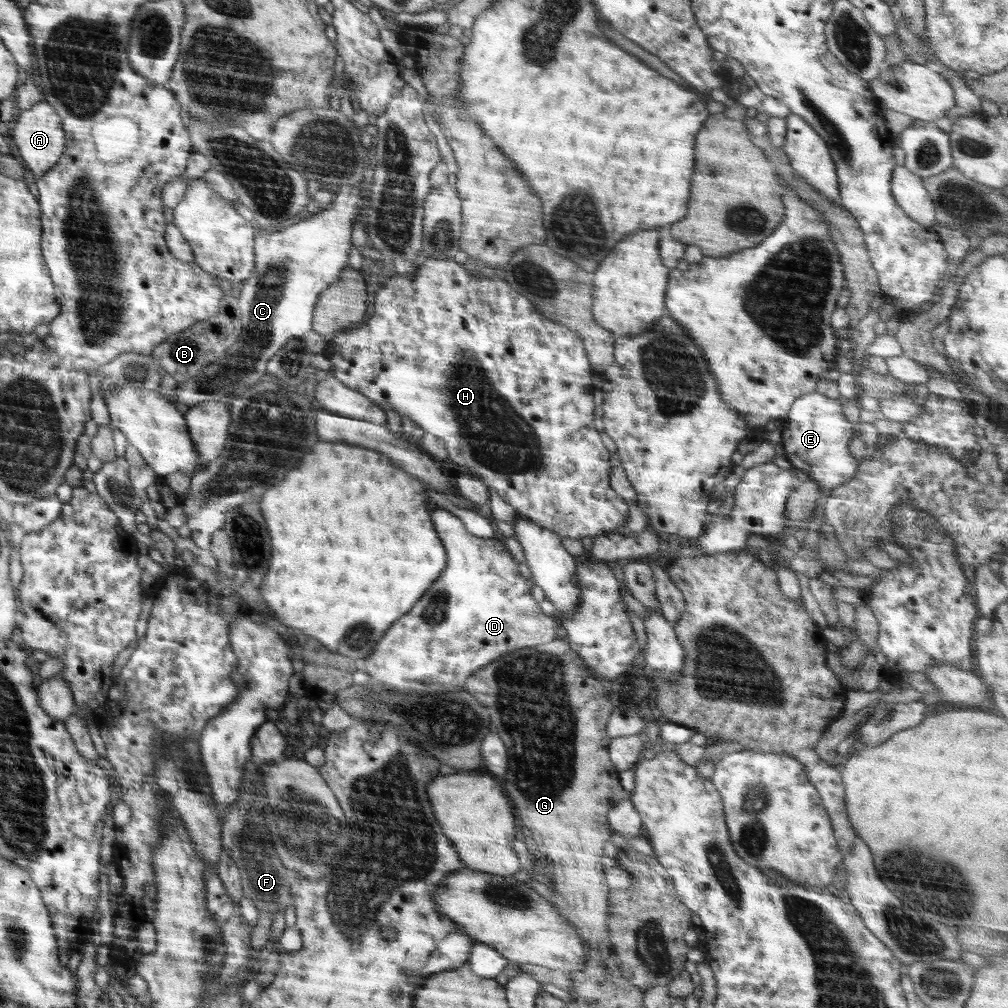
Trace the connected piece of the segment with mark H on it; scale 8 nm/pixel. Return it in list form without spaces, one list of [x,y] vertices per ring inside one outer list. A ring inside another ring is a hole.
[[[453,255],[440,258],[427,257],[427,260],[420,269],[416,269],[414,272],[404,274],[395,272],[386,274],[386,281],[375,296],[374,314],[372,314],[370,320],[366,323],[360,323],[357,326],[346,327],[346,329],[342,329],[342,331],[336,331],[332,341],[329,341],[328,349],[325,351],[325,354],[332,363],[331,366],[334,366],[329,372],[330,374],[336,377],[342,384],[348,386],[348,388],[357,390],[360,394],[369,398],[376,406],[380,406],[382,410],[392,410],[392,412],[396,412],[401,418],[408,418],[408,420],[416,422],[425,433],[428,432],[441,438],[445,442],[445,447],[449,456],[448,459],[452,460],[452,462],[456,462],[456,464],[460,464],[464,470],[474,472],[475,476],[480,477],[489,487],[494,488],[496,494],[498,494],[502,500],[506,501],[510,506],[513,506],[518,515],[530,519],[531,522],[538,524],[538,526],[543,527],[544,529],[552,530],[552,532],[558,534],[560,537],[575,538],[575,540],[580,540],[583,537],[600,537],[606,535],[608,532],[628,533],[625,519],[629,512],[628,507],[630,504],[610,486],[609,478],[613,468],[609,463],[610,452],[604,447],[604,444],[600,439],[600,424],[596,421],[593,413],[595,408],[593,392],[599,385],[599,379],[592,372],[592,366],[590,366],[590,361],[588,361],[588,357],[586,356],[586,349],[584,348],[582,337],[580,337],[576,331],[570,330],[567,326],[553,320],[548,320],[548,318],[544,318],[538,310],[534,310],[534,306],[528,302],[528,298],[516,294],[516,290],[512,290],[512,288],[508,286],[506,280],[502,280],[502,278],[486,278],[486,276],[480,274],[480,272],[469,271],[465,265],[456,262]]]

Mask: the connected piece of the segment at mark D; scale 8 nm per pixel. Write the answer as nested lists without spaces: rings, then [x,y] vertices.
[[[445,509],[431,512],[434,529],[446,550],[446,566],[426,594],[414,608],[392,623],[368,657],[362,659],[360,669],[370,676],[369,684],[384,686],[390,694],[434,694],[434,692],[462,692],[467,678],[476,670],[488,666],[496,658],[552,642],[556,639],[556,615],[545,615],[532,597],[528,580],[518,571],[518,562],[495,538],[470,534],[462,520]]]

